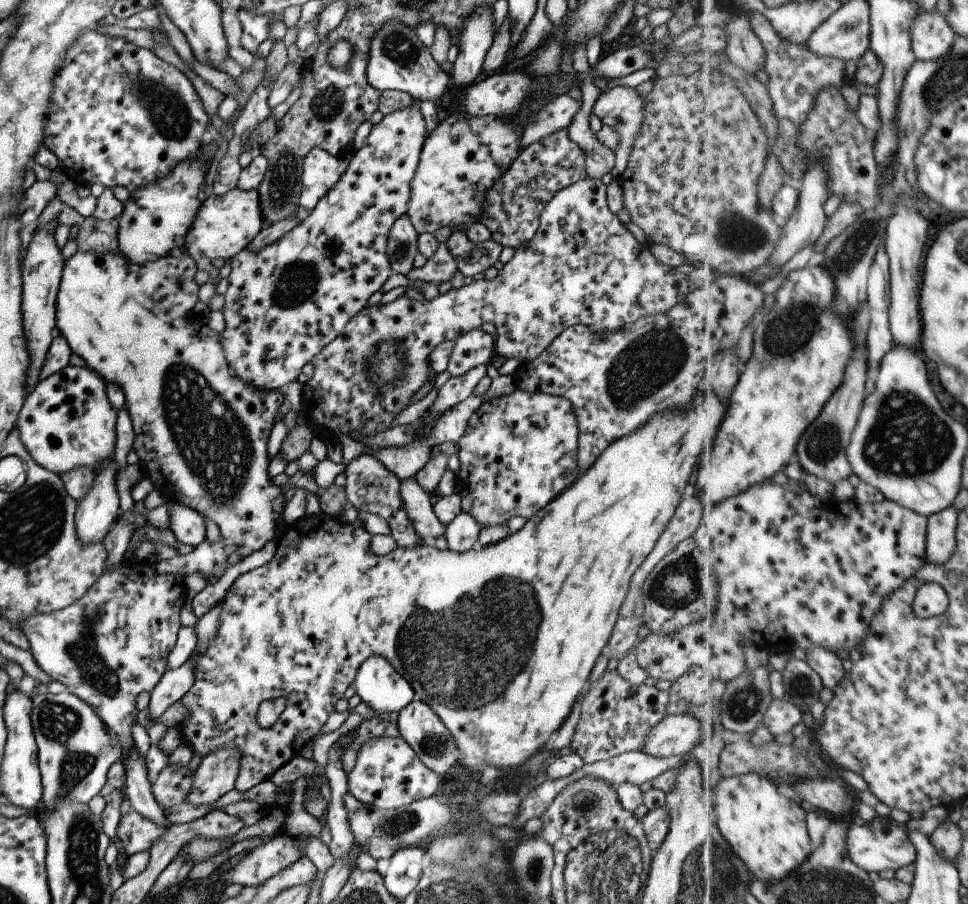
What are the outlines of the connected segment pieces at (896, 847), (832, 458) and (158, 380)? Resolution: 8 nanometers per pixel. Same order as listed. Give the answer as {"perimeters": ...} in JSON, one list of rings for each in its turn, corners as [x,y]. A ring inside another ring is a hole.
{"perimeters":[[[[877,816],[869,822],[854,821],[849,824],[847,854],[851,860],[868,873],[880,874],[885,870],[899,870],[918,860],[918,850],[909,836],[909,830],[888,817]]],[[[864,337],[863,346],[857,350],[855,358],[851,360],[851,366],[847,370],[847,382],[843,382],[843,386],[839,388],[835,398],[831,398],[831,402],[827,404],[827,410],[823,410],[823,414],[813,422],[811,430],[807,430],[807,434],[803,434],[803,442],[799,442],[797,461],[805,474],[825,478],[834,486],[854,473],[854,467],[847,458],[847,450],[850,449],[855,428],[859,424],[859,412],[865,406],[867,398],[865,382],[867,382],[867,372],[870,368],[870,359],[867,358],[867,339]]],[[[75,251],[75,254],[69,260],[65,260],[61,271],[55,301],[55,327],[58,334],[67,341],[72,354],[77,354],[85,362],[85,367],[94,370],[95,374],[99,374],[107,384],[121,388],[124,398],[122,407],[129,414],[133,431],[131,449],[138,458],[138,464],[145,466],[149,472],[159,472],[163,478],[167,478],[169,482],[163,482],[163,486],[169,486],[167,490],[173,490],[173,495],[169,499],[177,500],[177,503],[195,510],[202,518],[209,518],[217,526],[220,538],[225,540],[227,544],[231,544],[235,554],[244,559],[249,554],[263,548],[269,540],[277,537],[275,530],[280,521],[280,514],[283,512],[285,501],[281,486],[274,485],[271,482],[271,477],[267,474],[267,466],[270,460],[267,456],[266,446],[269,432],[275,422],[274,418],[279,411],[284,396],[281,390],[267,390],[267,392],[257,390],[255,386],[249,386],[247,382],[243,382],[241,378],[231,374],[230,367],[223,354],[223,348],[219,344],[219,334],[213,332],[209,327],[203,328],[205,326],[204,319],[197,318],[192,313],[193,306],[199,300],[198,286],[193,281],[195,272],[197,272],[195,261],[189,255],[185,258],[179,258],[179,260],[167,256],[159,258],[155,262],[145,262],[143,266],[139,266],[139,264],[127,262],[122,254],[116,252],[93,254],[93,252]]]]}

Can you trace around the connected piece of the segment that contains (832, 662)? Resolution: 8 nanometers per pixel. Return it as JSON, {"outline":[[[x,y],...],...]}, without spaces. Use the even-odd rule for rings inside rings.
{"outline":[[[811,648],[810,652],[806,653],[806,661],[821,676],[824,686],[831,690],[835,690],[847,674],[841,658],[826,648]]]}

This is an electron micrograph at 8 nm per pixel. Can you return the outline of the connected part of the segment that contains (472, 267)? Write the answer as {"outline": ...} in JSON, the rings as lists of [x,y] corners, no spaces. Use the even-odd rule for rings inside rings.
{"outline":[[[453,231],[445,242],[449,254],[455,259],[456,269],[463,276],[473,278],[498,260],[501,247],[493,239],[475,244],[464,232]]]}

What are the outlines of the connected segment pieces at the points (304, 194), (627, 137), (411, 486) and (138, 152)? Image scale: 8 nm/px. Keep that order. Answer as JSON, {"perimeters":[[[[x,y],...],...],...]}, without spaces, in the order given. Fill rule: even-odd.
{"perimeters":[[[[312,148],[305,156],[300,176],[298,204],[308,212],[315,203],[341,178],[351,157],[351,151],[342,156],[331,156],[320,148]]],[[[615,86],[599,95],[593,103],[592,113],[599,118],[601,124],[610,126],[619,134],[619,144],[613,150],[613,168],[609,171],[612,178],[617,178],[625,169],[631,144],[643,124],[643,97],[639,96],[634,88]]],[[[414,478],[401,480],[399,496],[403,502],[403,510],[411,522],[411,528],[419,536],[420,541],[427,536],[435,538],[443,535],[445,527],[439,524],[437,517],[433,514],[429,497]]],[[[96,29],[83,30],[75,38],[75,42],[67,48],[67,52],[63,56],[63,60],[61,60],[59,70],[57,70],[57,74],[53,78],[53,92],[51,92],[51,102],[49,102],[49,108],[47,108],[45,114],[42,144],[47,150],[53,153],[59,164],[69,162],[69,166],[73,166],[77,170],[77,162],[81,162],[81,166],[79,167],[81,179],[89,183],[95,181],[98,184],[103,184],[105,188],[123,186],[130,193],[133,190],[141,188],[144,184],[157,182],[159,178],[167,176],[179,162],[187,160],[187,158],[193,158],[197,152],[200,152],[201,145],[209,135],[207,135],[207,131],[205,130],[205,126],[207,126],[206,112],[198,94],[195,92],[194,86],[186,75],[171,64],[159,59],[149,49],[129,44],[129,42],[125,42],[123,38],[119,38],[114,33],[116,33],[114,29],[110,30],[108,36],[101,34]]]]}

